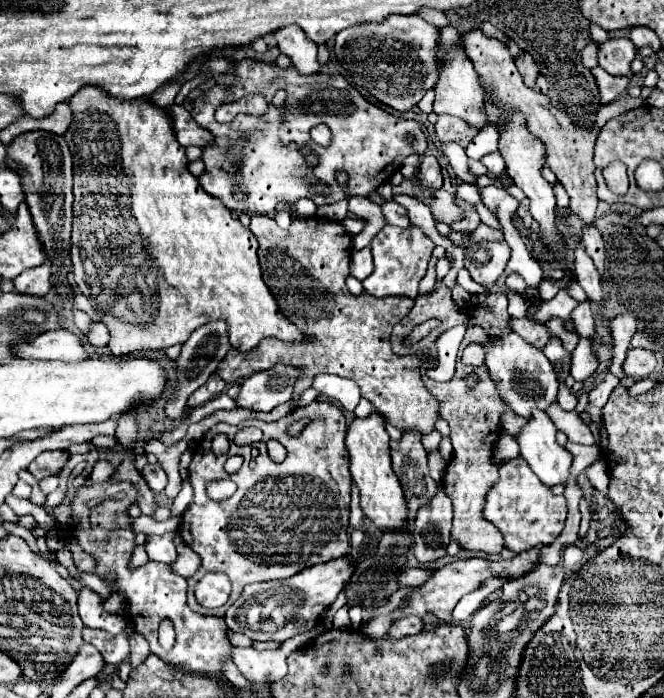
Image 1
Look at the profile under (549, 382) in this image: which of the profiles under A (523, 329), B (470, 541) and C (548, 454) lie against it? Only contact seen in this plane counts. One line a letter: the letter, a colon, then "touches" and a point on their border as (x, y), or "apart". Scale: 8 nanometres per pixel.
A: touches (526, 340)
B: touches (494, 384)
C: touches (535, 409)

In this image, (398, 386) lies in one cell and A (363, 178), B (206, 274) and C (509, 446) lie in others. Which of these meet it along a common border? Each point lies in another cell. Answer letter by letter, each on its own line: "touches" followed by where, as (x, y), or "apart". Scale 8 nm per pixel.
A: touches (261, 213)
B: touches (277, 305)
C: apart

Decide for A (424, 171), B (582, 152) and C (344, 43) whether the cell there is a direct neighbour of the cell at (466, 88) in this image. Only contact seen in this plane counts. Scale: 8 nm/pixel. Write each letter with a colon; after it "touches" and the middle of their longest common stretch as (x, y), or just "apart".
A: apart
B: touches (473, 65)
C: touches (438, 57)

